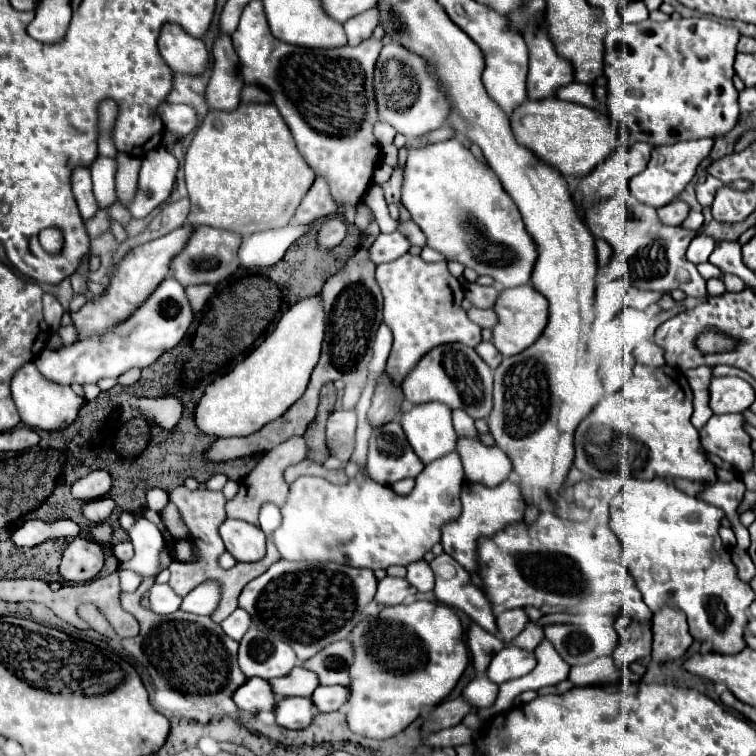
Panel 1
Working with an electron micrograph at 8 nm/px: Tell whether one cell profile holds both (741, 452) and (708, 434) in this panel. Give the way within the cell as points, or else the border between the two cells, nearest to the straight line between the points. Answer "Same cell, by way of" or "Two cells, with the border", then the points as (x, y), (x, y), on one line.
Same cell, by way of (726, 442)

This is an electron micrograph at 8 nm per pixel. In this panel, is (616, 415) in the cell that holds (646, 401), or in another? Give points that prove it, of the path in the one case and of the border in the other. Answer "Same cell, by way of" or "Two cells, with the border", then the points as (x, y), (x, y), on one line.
Same cell, by way of (630, 408)

